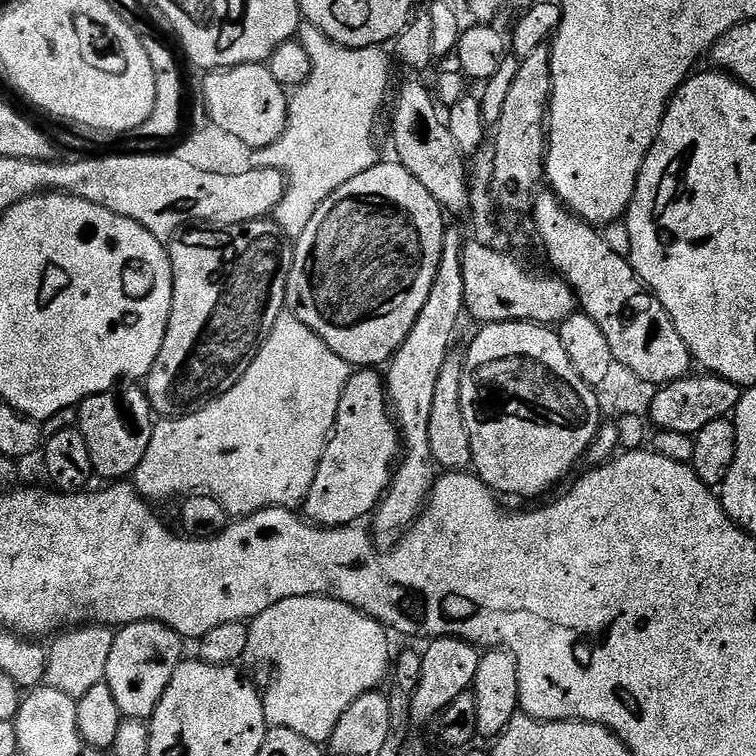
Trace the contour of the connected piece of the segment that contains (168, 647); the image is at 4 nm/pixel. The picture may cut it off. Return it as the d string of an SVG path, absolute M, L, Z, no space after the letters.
M153 620L125 624L116 632L110 659L106 662L104 683L110 686L121 717L151 721L158 702L162 702L162 694L166 694L166 686L170 686L170 678L174 678L174 670L178 670L185 659L184 647L186 644L180 635Z

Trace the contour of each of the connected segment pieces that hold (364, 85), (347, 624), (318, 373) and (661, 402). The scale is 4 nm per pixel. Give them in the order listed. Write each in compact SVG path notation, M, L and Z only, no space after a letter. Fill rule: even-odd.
M307 22L300 25L298 43L308 55L308 78L291 93L288 101L288 125L284 133L270 146L255 149L254 158L250 162L252 168L276 168L284 174L284 197L282 202L278 202L274 219L288 238L298 237L302 230L306 230L310 218L314 218L314 210L318 210L318 206L326 202L326 198L330 198L330 194L334 194L338 186L346 186L350 178L358 178L358 174L370 170L378 162L376 115L384 104L384 95L388 92L388 75L392 72L383 47L342 46Z
M327 594L323 596L295 596L294 598L286 598L282 602L278 602L274 606L270 606L270 610L262 610L262 614L258 614L248 624L248 651L251 659L265 660L266 663L272 664L272 668L276 671L276 677L272 680L268 692L263 693L264 697L264 718L269 725L274 728L285 728L286 730L294 730L294 734L302 734L302 738L310 738L310 742L321 746L327 745L331 741L334 730L338 726L338 718L342 718L342 714L346 714L350 702L354 702L354 698L358 698L367 692L377 691L381 687L380 683L387 681L390 676L390 652L388 656L388 636L384 625L379 624L372 616L365 616L363 612L359 612L354 606L350 606L346 602L335 599Z
M282 314L274 322L272 333L265 338L264 345L258 350L254 362L250 362L246 374L242 374L242 378L238 378L238 382L234 382L234 386L230 386L226 394L214 398L195 412L189 412L187 416L161 419L153 427L150 446L146 446L146 455L142 457L142 462L134 473L136 491L145 500L157 502L156 500L168 500L171 496L180 498L185 494L196 494L201 490L207 490L232 518L243 518L255 512L261 512L264 508L295 509L303 505L306 494L310 494L310 485L314 483L314 474L318 474L318 466L322 462L322 454L328 445L328 437L331 436L332 428L336 425L338 402L342 402L342 390L346 386L349 375L350 365L342 358L338 358L338 354L334 354L334 350L330 350L330 346L326 346L326 342L322 342L322 338L314 334L314 330L310 330L296 316Z
M689 374L680 380L657 387L652 403L651 423L664 432L677 432L680 436L695 437L696 433L715 420L731 417L742 395L741 389L726 378L711 374Z

